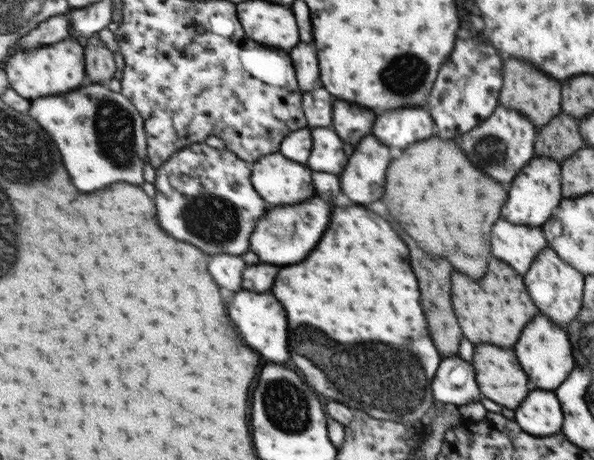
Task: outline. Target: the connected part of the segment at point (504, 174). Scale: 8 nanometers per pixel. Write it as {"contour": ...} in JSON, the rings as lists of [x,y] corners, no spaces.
{"contour":[[[497,106],[496,112],[478,130],[470,130],[462,136],[462,144],[466,146],[466,154],[486,170],[492,178],[498,178],[498,182],[512,182],[512,178],[522,170],[532,158],[534,158],[534,140],[536,140],[536,128],[532,126],[530,118],[525,117],[519,110],[512,107]]]}

